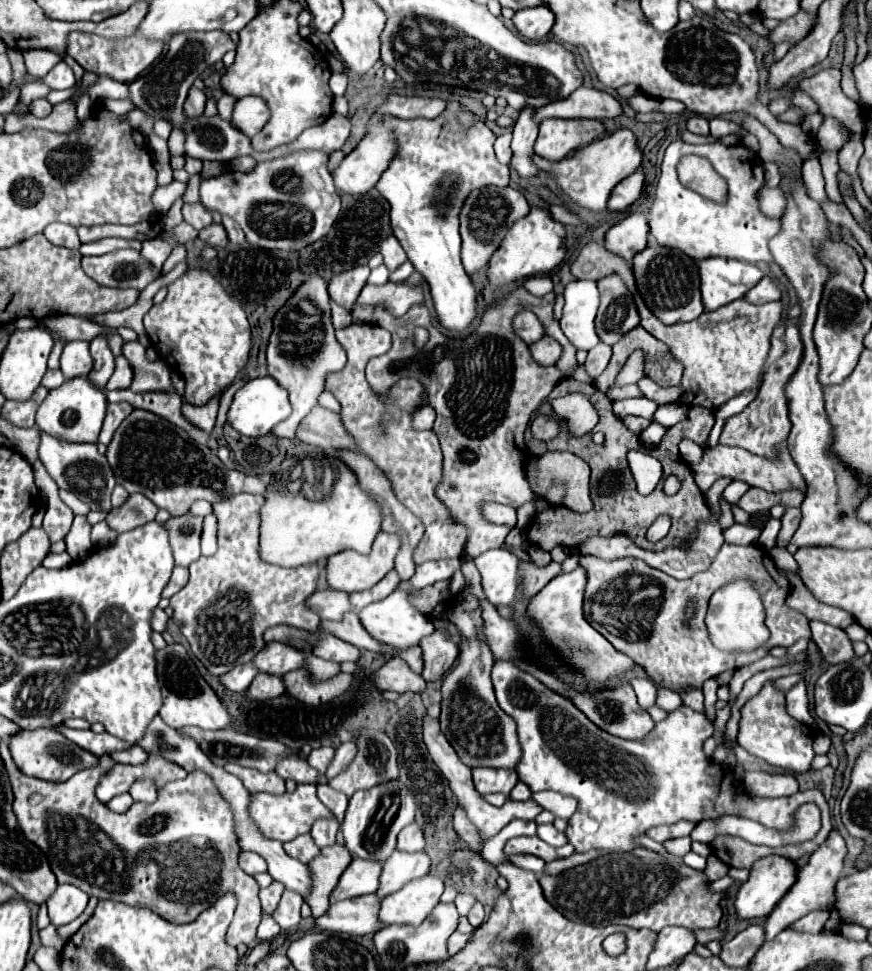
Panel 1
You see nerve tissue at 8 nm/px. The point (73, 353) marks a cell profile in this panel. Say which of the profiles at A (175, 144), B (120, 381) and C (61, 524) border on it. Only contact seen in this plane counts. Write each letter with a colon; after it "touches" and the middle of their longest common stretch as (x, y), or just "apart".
A: apart
B: apart
C: apart

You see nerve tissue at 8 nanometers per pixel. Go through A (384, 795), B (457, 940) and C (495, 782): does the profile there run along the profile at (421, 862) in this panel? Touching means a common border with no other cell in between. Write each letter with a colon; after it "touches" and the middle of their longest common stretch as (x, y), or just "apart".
A: touches (389, 856)
B: apart
C: apart

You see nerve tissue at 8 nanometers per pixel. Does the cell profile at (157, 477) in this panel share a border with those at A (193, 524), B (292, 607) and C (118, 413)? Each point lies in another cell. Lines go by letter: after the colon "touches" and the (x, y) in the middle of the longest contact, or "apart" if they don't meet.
A: touches (180, 515)
B: touches (237, 494)
C: touches (120, 423)

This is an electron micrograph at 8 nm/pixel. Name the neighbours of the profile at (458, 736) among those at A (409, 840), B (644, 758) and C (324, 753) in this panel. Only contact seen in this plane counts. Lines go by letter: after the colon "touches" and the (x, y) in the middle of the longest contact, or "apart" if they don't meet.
A: apart
B: touches (506, 714)
C: apart

